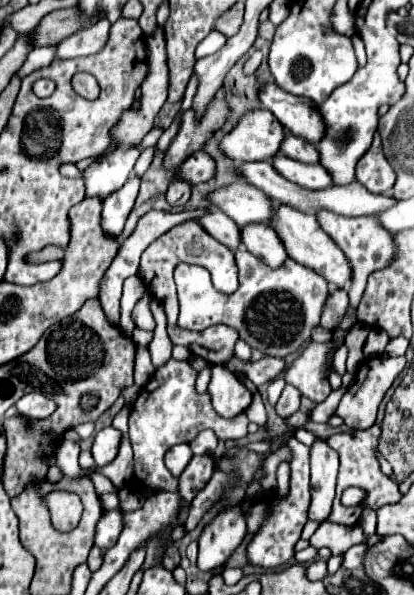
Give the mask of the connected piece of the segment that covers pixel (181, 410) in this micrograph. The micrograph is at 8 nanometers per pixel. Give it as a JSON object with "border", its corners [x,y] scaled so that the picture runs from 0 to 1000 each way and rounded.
{"border":[[[413,602],[374,625],[365,642],[345,649],[345,659],[326,672],[312,696],[312,736],[326,760],[326,810],[336,820],[403,824],[432,817],[432,807],[403,790],[396,778],[399,761],[413,750],[457,746],[490,723],[514,723],[531,739],[575,739],[597,729],[601,706],[594,696],[582,694],[558,706],[519,696],[505,662],[471,659],[471,635],[476,625],[461,618],[457,608],[432,608]]]}

